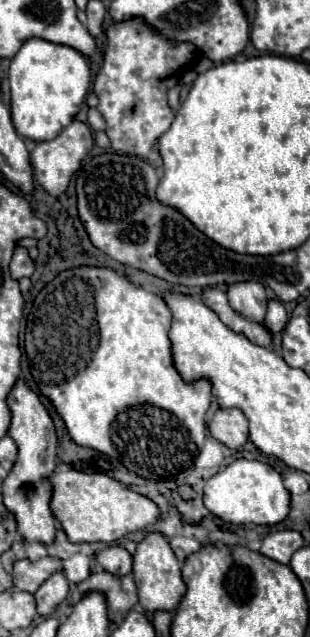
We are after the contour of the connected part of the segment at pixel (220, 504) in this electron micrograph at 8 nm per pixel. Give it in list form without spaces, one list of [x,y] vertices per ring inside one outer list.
[[[236,459],[224,471],[208,479],[204,487],[206,509],[226,523],[256,523],[256,525],[276,525],[286,519],[290,507],[290,493],[286,491],[280,473],[270,465],[260,461]]]

